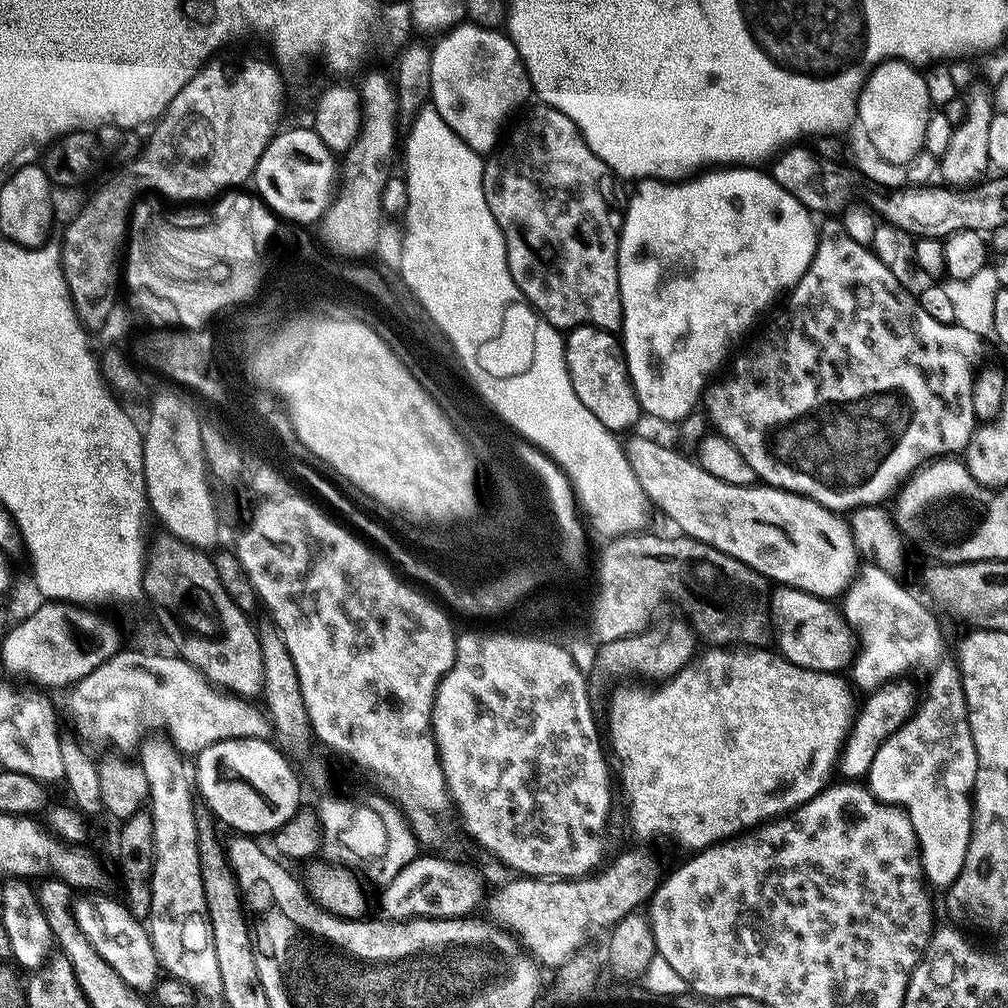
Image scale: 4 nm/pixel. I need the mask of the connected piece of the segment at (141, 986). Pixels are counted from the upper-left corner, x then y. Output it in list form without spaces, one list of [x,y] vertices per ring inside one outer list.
[[[88,894],[85,895],[86,898],[79,897],[73,903],[75,922],[94,950],[128,986],[141,994],[151,993],[159,981],[160,967],[149,940],[148,929],[143,921],[132,916],[123,901],[104,895],[106,894]]]

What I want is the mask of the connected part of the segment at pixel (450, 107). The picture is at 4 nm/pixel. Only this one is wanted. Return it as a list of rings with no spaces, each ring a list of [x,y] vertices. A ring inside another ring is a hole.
[[[461,22],[435,43],[430,62],[431,107],[442,114],[446,126],[450,126],[470,150],[491,153],[501,143],[508,115],[533,95],[532,83],[514,42],[503,31]]]

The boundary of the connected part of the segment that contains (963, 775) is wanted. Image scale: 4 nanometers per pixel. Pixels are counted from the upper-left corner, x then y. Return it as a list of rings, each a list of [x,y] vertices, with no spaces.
[[[955,663],[940,664],[928,680],[928,693],[923,693],[915,712],[896,733],[883,742],[868,770],[866,786],[884,804],[895,804],[907,812],[920,843],[920,861],[925,881],[933,889],[946,890],[958,878],[972,833],[971,791],[976,781],[978,754],[970,734],[964,680]]]

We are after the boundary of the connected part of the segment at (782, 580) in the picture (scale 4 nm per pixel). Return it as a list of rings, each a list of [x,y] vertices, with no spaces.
[[[632,436],[626,440],[630,470],[638,478],[638,486],[648,495],[653,509],[661,508],[683,535],[709,544],[714,550],[742,562],[752,569],[757,577],[773,580],[773,585],[797,588],[806,594],[825,598],[840,598],[851,587],[858,575],[858,551],[855,546],[849,521],[841,513],[814,502],[808,496],[787,492],[771,486],[730,486],[722,478],[714,478],[691,455],[683,456],[650,437]]]

